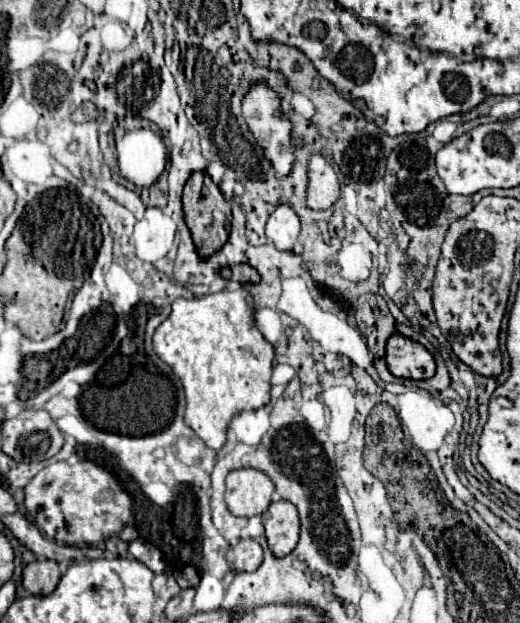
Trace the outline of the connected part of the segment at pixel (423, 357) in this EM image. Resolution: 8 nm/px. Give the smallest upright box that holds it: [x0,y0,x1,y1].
[387,333,435,379]

